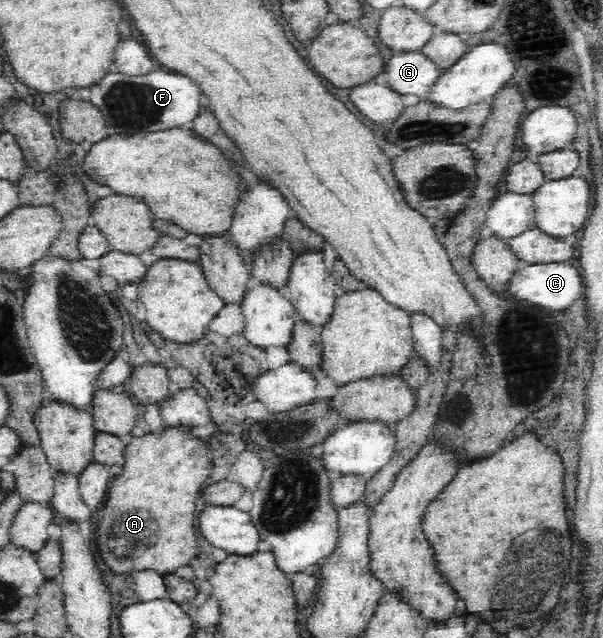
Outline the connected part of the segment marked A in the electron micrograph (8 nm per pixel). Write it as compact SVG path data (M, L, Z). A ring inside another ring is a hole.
M167 425L159 432L134 436L125 448L125 463L107 492L96 530L96 545L104 562L116 572L156 570L163 576L167 596L178 604L190 602L199 586L176 575L177 568L201 553L196 542L196 497L213 471L207 438L195 436L189 425Z

